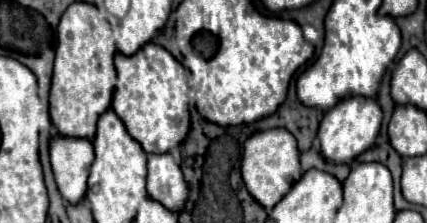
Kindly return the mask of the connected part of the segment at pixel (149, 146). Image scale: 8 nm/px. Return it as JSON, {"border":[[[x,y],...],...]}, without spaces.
{"border":[[[147,43],[135,55],[115,55],[117,89],[111,109],[119,115],[129,135],[141,143],[145,153],[171,151],[181,145],[189,131],[189,85],[185,69],[161,45]]]}

